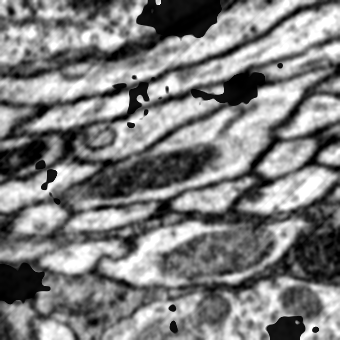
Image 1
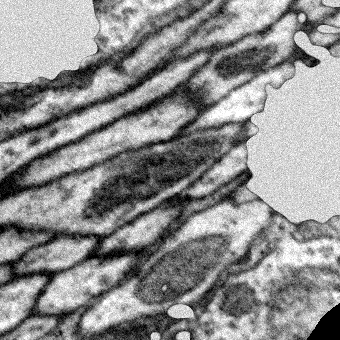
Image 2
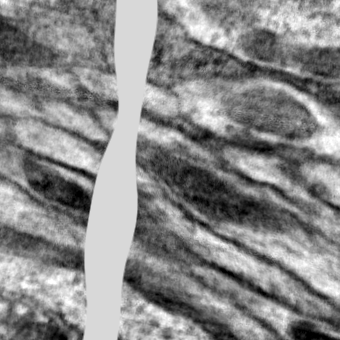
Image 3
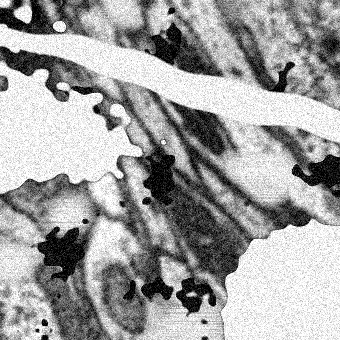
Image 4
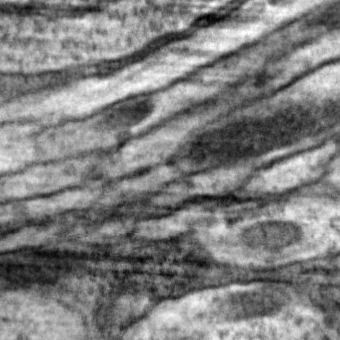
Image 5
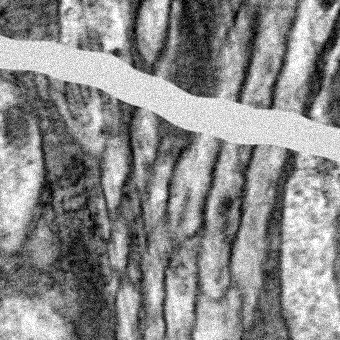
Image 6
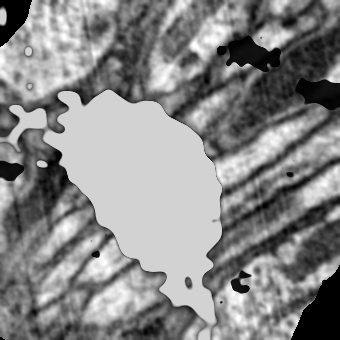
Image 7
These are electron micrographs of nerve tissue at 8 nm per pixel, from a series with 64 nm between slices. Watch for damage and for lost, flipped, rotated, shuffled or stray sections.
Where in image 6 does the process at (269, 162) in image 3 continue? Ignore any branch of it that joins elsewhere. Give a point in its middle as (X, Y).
(150, 28)

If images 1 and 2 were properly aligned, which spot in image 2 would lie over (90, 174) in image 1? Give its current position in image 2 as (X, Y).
(227, 115)

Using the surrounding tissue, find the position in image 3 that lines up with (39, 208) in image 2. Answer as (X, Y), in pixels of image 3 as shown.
(299, 259)

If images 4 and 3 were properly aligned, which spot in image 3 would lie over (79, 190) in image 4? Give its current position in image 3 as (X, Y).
(172, 87)

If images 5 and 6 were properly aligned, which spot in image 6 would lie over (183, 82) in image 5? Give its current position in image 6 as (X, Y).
(245, 154)

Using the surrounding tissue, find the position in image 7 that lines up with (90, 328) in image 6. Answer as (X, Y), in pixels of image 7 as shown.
(22, 221)

